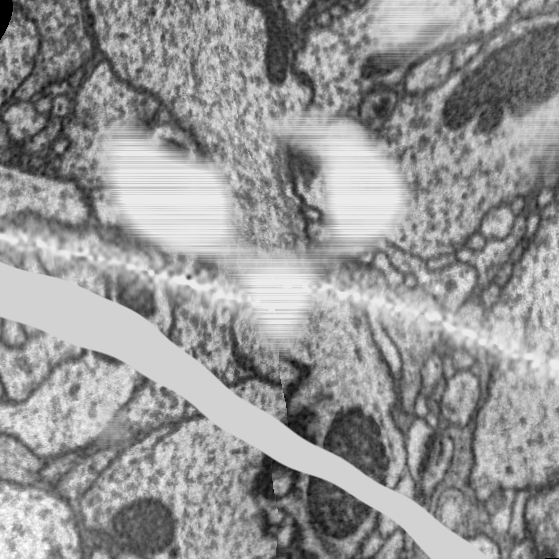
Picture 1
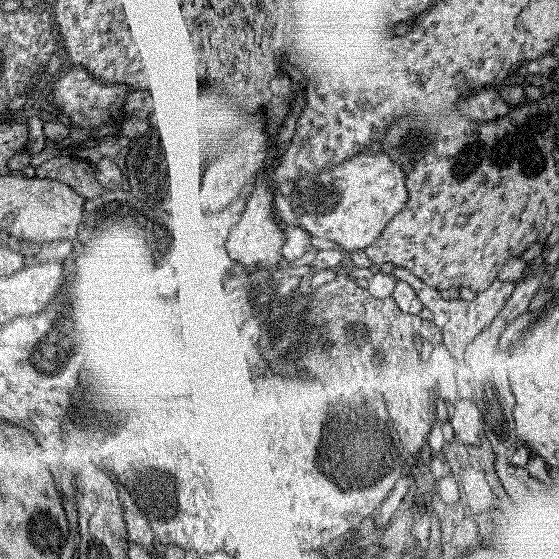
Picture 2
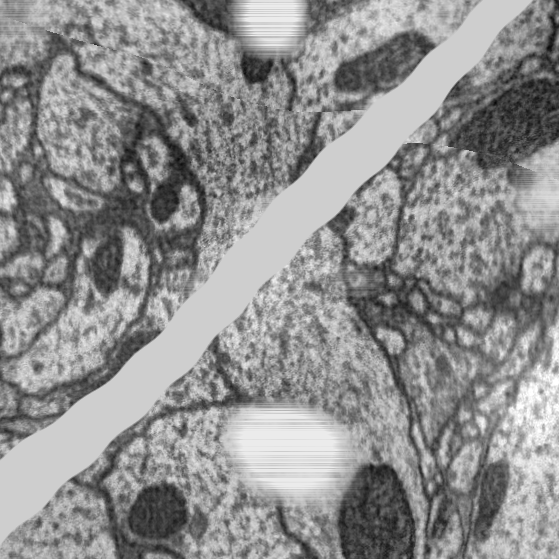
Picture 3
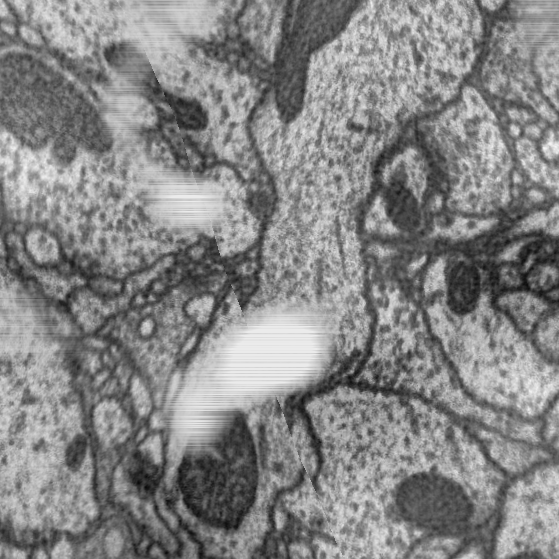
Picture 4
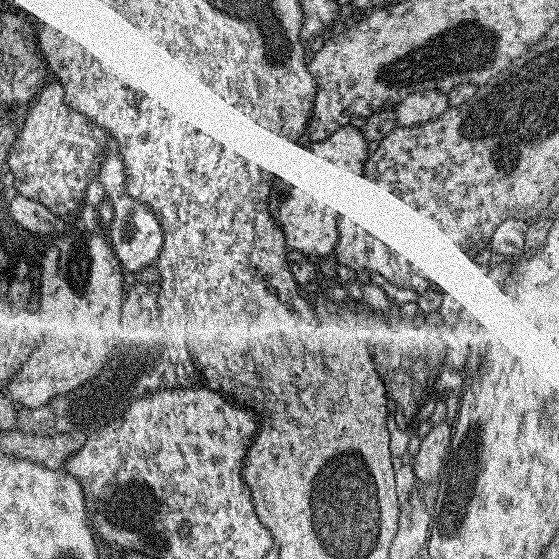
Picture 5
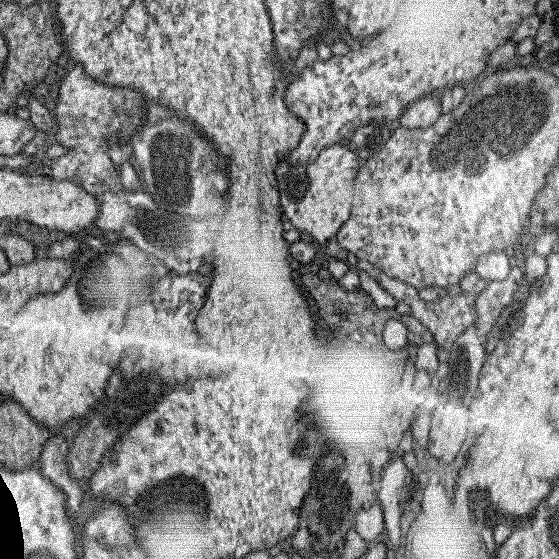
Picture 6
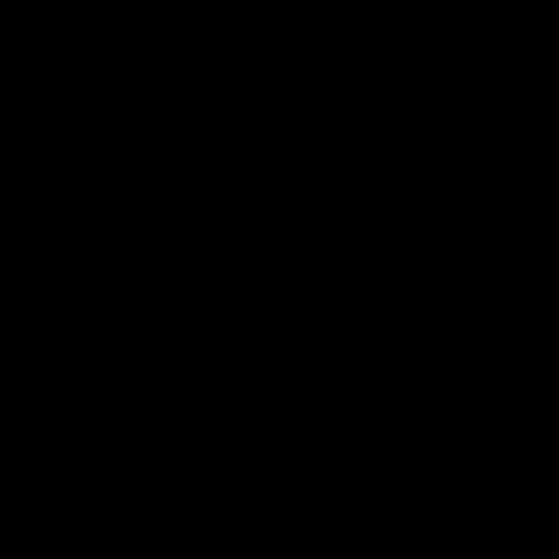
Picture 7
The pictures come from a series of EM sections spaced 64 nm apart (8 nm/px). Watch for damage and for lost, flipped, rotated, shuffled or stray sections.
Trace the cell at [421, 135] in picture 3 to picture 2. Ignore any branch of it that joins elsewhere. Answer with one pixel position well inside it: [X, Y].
[483, 106]

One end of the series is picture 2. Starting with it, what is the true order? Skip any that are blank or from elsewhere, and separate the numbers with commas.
2, 6, 1, 4, 3, 5

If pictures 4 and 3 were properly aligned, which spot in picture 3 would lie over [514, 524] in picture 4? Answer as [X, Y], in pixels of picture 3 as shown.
[97, 533]

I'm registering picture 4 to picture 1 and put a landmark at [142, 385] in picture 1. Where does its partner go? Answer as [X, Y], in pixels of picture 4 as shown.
[431, 346]

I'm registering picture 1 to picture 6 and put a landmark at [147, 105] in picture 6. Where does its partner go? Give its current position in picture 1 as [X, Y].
[163, 106]

